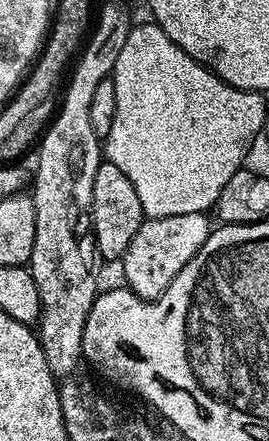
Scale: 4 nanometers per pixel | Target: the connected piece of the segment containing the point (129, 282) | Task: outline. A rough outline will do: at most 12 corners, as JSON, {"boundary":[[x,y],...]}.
{"boundary":[[201,212],[145,218],[121,260],[155,301],[211,232]]}

